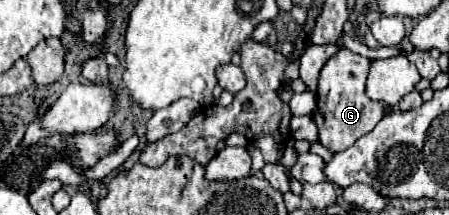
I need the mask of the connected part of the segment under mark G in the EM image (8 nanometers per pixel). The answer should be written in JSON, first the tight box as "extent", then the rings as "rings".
{"extent":[313,48,389,152],"rings":[[[341,48],[321,70],[319,88],[317,88],[317,110],[313,120],[319,128],[319,142],[335,152],[347,150],[357,138],[371,132],[377,122],[389,114],[389,106],[385,102],[373,102],[365,94],[365,80],[369,74],[371,60],[363,58],[347,48]]]}

